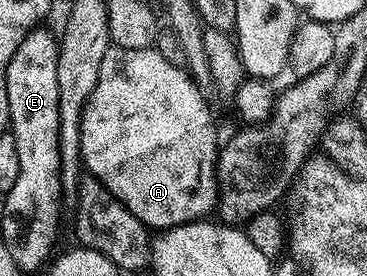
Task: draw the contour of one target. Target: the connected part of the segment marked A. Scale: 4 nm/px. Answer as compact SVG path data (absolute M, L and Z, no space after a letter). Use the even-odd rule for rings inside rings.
M155 47L111 49L83 110L84 168L97 176L149 229L182 228L210 216L207 214L210 211L212 214L216 206L219 197L216 163L221 139L215 136L215 119L203 93L204 88L184 68L171 64Z

